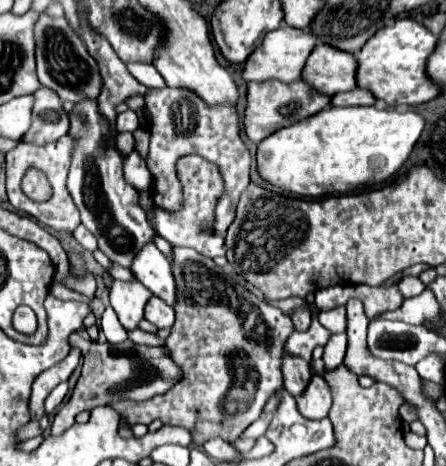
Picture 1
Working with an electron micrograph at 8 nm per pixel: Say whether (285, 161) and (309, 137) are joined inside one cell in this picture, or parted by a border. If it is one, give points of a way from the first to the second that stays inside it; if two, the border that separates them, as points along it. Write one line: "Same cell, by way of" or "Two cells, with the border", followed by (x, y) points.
Same cell, by way of (299, 152)

